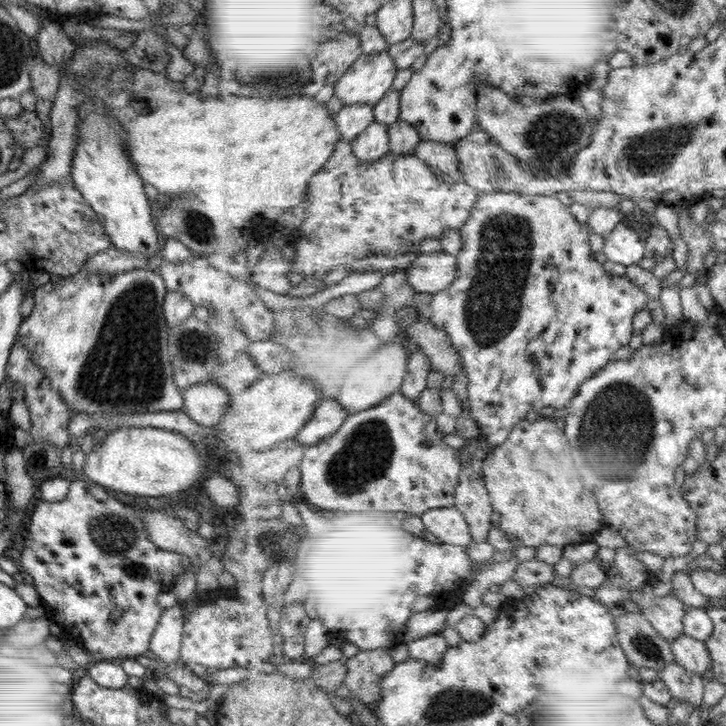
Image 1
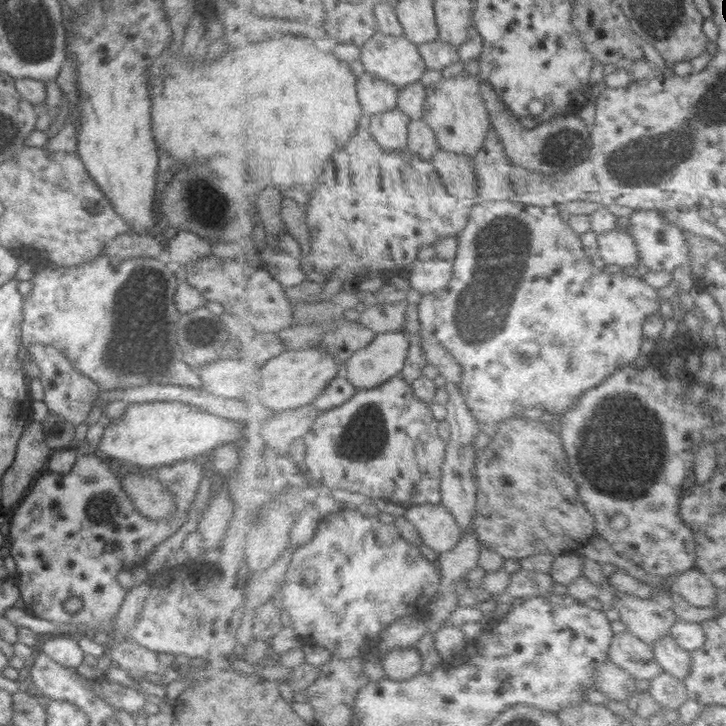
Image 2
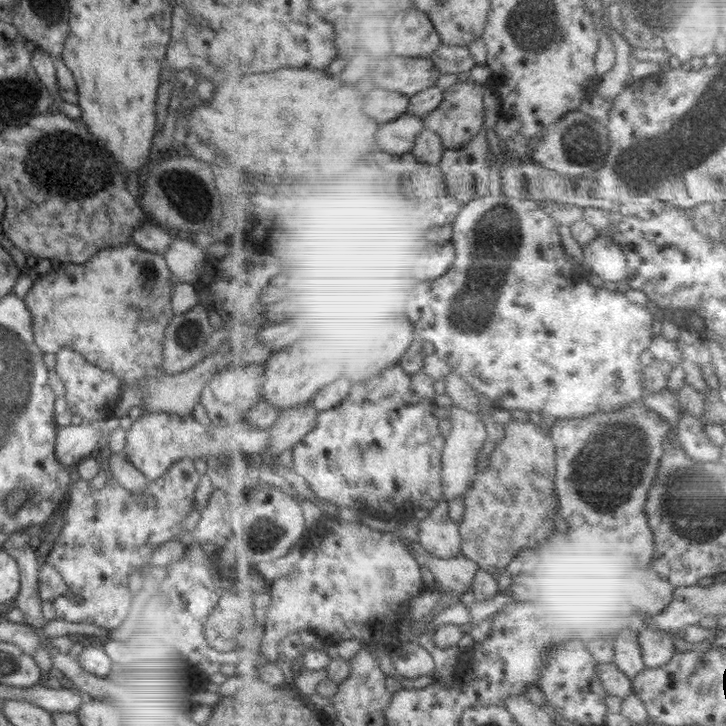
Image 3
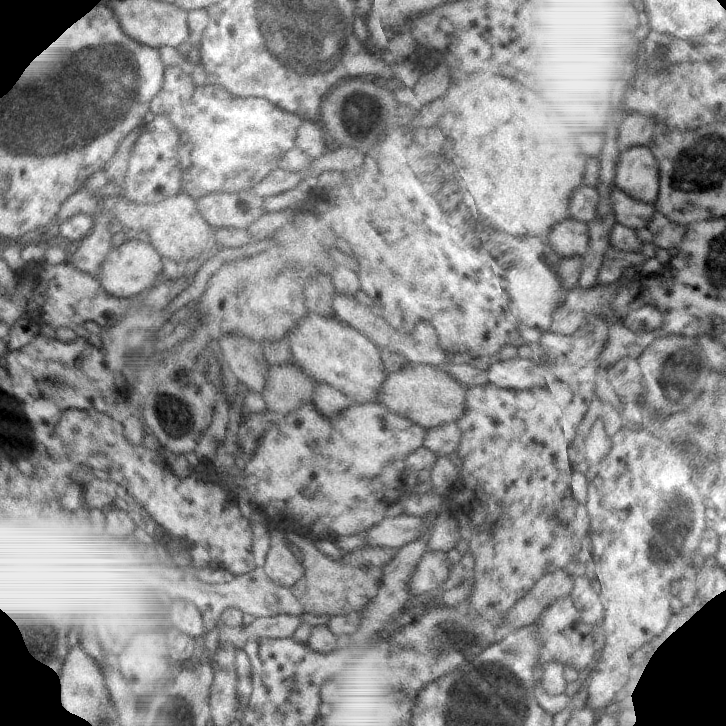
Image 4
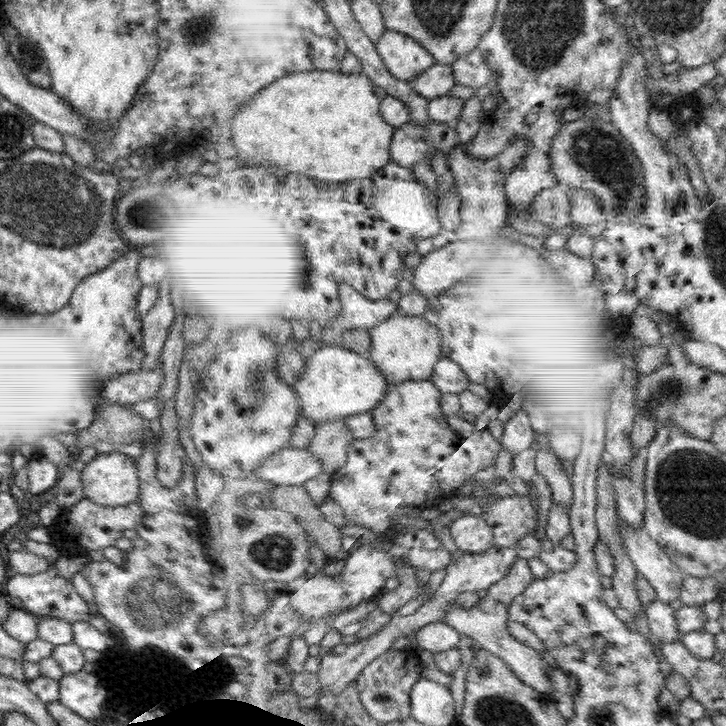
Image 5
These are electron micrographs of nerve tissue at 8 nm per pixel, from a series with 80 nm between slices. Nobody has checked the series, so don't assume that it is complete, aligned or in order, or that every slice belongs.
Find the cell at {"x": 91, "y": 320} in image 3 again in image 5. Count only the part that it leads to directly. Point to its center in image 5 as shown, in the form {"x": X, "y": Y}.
{"x": 95, "y": 335}

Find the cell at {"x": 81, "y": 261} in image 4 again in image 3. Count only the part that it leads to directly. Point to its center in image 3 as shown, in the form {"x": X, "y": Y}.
{"x": 122, "y": 470}

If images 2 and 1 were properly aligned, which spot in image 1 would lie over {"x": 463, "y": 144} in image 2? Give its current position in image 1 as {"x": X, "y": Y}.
{"x": 449, "y": 130}

